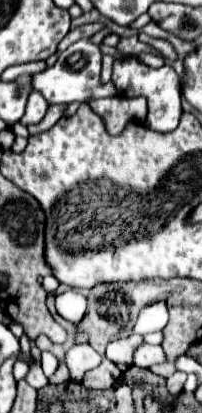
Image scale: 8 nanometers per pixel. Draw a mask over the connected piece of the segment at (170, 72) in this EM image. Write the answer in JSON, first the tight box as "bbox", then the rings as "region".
{"bbox":[113,59,181,133],"region":[[[127,59],[127,61],[115,61],[113,65],[113,83],[117,85],[119,95],[123,97],[147,97],[149,101],[149,119],[145,121],[149,129],[159,131],[159,133],[169,133],[179,125],[181,119],[181,81],[179,75],[175,73],[173,67],[163,65],[159,69],[147,67],[139,63],[137,59]]]}

